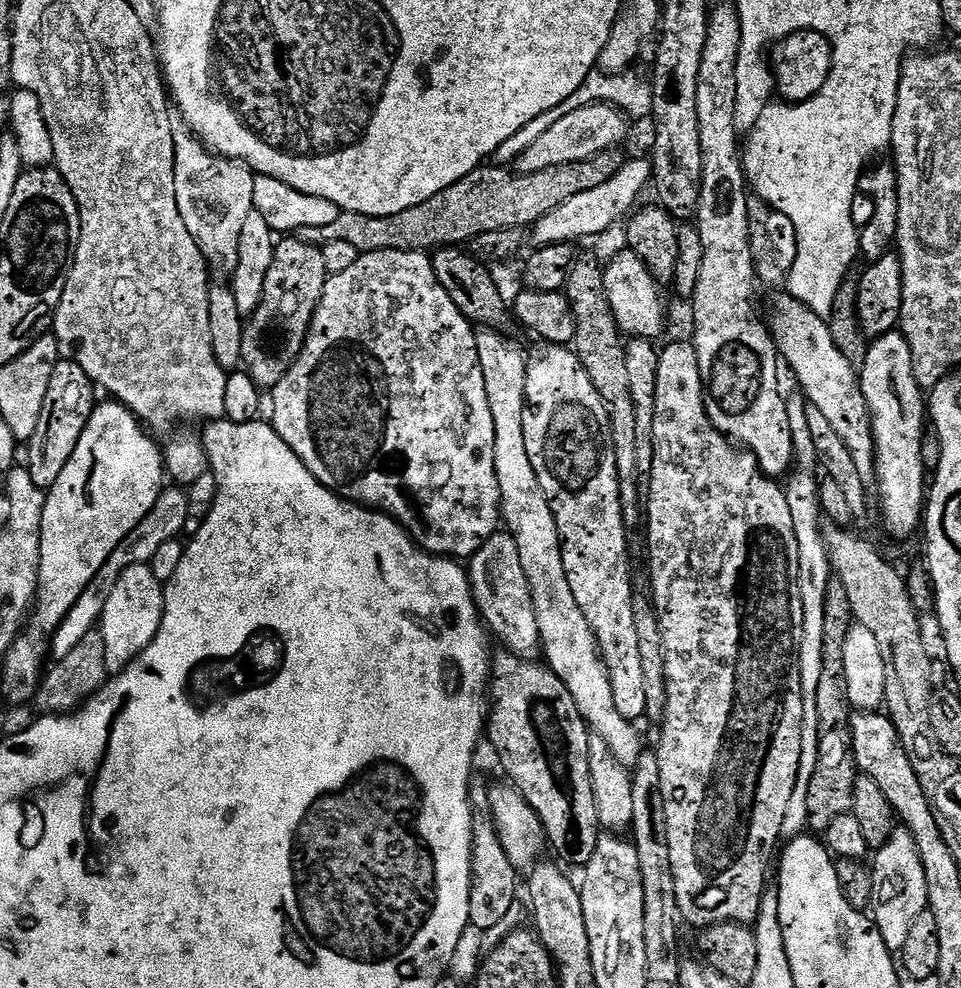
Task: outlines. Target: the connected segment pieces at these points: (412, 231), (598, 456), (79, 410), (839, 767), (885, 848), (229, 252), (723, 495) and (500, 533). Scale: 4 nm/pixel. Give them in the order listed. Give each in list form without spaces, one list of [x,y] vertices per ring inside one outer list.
[[[619,147],[608,148],[582,161],[516,176],[511,176],[509,169],[504,166],[481,166],[466,174],[466,178],[458,178],[454,186],[438,190],[434,198],[426,198],[426,202],[418,202],[418,206],[410,206],[410,210],[402,210],[402,214],[367,216],[341,211],[340,216],[330,222],[330,226],[303,229],[302,239],[317,246],[335,240],[350,242],[350,246],[362,254],[392,249],[424,252],[443,246],[464,246],[475,240],[478,234],[490,234],[490,230],[527,229],[550,214],[550,210],[558,210],[558,206],[574,198],[574,194],[583,194],[613,178],[626,161],[625,154],[620,151]]]
[[[555,342],[545,343],[542,347],[545,348],[538,349],[533,356],[529,355],[526,360],[528,373],[526,374],[526,390],[524,391],[524,417],[522,418],[524,433],[526,434],[526,452],[530,454],[530,462],[538,474],[538,482],[546,494],[548,505],[556,519],[558,534],[560,535],[560,553],[566,570],[566,578],[570,582],[570,590],[574,594],[580,609],[592,624],[592,629],[596,634],[596,642],[600,645],[601,657],[604,665],[608,667],[608,677],[614,690],[614,706],[618,710],[618,714],[622,714],[622,718],[636,722],[644,716],[646,710],[646,685],[644,672],[642,671],[642,653],[638,651],[638,633],[636,633],[634,627],[632,576],[628,573],[628,535],[630,535],[630,532],[624,523],[624,511],[620,501],[618,462],[614,460],[614,438],[612,437],[610,418],[598,390],[594,390],[594,382],[590,382],[590,374],[585,370],[583,362],[581,362],[576,352],[569,350],[563,344]]]
[[[61,358],[54,366],[50,390],[46,390],[46,402],[42,406],[42,418],[38,418],[38,426],[26,442],[26,467],[39,488],[52,488],[66,462],[70,462],[70,454],[74,454],[74,446],[78,446],[78,438],[82,438],[82,430],[86,430],[86,422],[98,403],[95,391],[92,379],[78,362]]]
[[[814,712],[814,720],[819,728],[816,732],[816,769],[808,780],[808,793],[802,797],[802,803],[807,827],[813,833],[824,834],[834,818],[851,813],[858,769],[852,754],[850,724],[842,724],[842,720],[826,720],[822,712]]]
[[[904,826],[897,827],[884,845],[875,853],[876,865],[870,868],[872,891],[870,893],[870,912],[876,921],[876,928],[882,934],[888,951],[903,953],[906,937],[914,918],[928,908],[928,883],[926,870],[918,852],[918,846],[911,832]]]
[[[184,122],[173,123],[174,134],[174,194],[178,198],[178,212],[182,214],[182,222],[186,222],[186,230],[198,242],[209,269],[216,268],[224,274],[230,274],[238,266],[238,242],[242,238],[242,226],[246,218],[254,211],[254,182],[257,173],[242,160],[229,160],[227,156],[217,154],[209,145]]]
[[[691,342],[685,344],[668,344],[659,349],[660,361],[658,362],[658,390],[656,391],[656,409],[654,410],[654,462],[652,472],[646,477],[646,528],[648,524],[648,544],[656,551],[656,596],[654,607],[660,618],[660,629],[664,634],[664,649],[666,650],[666,670],[668,678],[668,698],[666,700],[666,714],[662,721],[664,729],[660,732],[660,748],[655,751],[662,766],[662,798],[666,806],[666,830],[670,838],[670,866],[674,870],[674,886],[678,890],[678,906],[681,917],[692,924],[697,924],[697,929],[703,930],[710,924],[721,924],[727,920],[735,920],[737,924],[755,925],[759,918],[760,904],[768,883],[768,867],[773,867],[774,857],[778,852],[778,845],[784,836],[784,823],[790,815],[794,803],[792,795],[796,792],[796,779],[800,776],[800,759],[804,756],[804,687],[800,677],[800,643],[804,637],[804,603],[800,593],[800,567],[798,566],[798,538],[794,534],[794,517],[790,514],[790,502],[786,502],[784,488],[773,477],[760,468],[760,462],[755,453],[743,446],[737,446],[723,432],[719,432],[708,416],[708,408],[704,405],[704,379],[698,366],[696,346]]]
[[[498,530],[470,558],[466,568],[472,582],[472,596],[476,600],[476,611],[480,613],[485,625],[501,640],[509,651],[517,654],[532,654],[541,647],[538,614],[532,597],[532,587],[522,566],[522,554],[518,554],[518,542],[515,535],[507,530]]]

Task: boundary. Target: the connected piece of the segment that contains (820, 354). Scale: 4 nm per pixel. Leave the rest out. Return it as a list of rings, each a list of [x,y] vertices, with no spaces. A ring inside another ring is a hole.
[[[784,294],[780,300],[780,316],[770,320],[770,331],[783,363],[796,371],[796,380],[804,387],[803,395],[813,407],[826,414],[857,462],[867,465],[867,460],[869,463],[876,451],[876,439],[872,436],[872,411],[860,389],[857,365],[849,362],[846,354],[842,354],[842,350],[834,344],[827,319],[791,294]]]

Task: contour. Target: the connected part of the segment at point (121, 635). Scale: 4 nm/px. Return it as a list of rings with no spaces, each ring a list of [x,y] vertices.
[[[151,563],[130,566],[118,578],[114,590],[106,598],[106,610],[100,615],[98,630],[106,638],[106,666],[109,673],[121,672],[158,634],[164,613],[164,584],[154,574]]]

